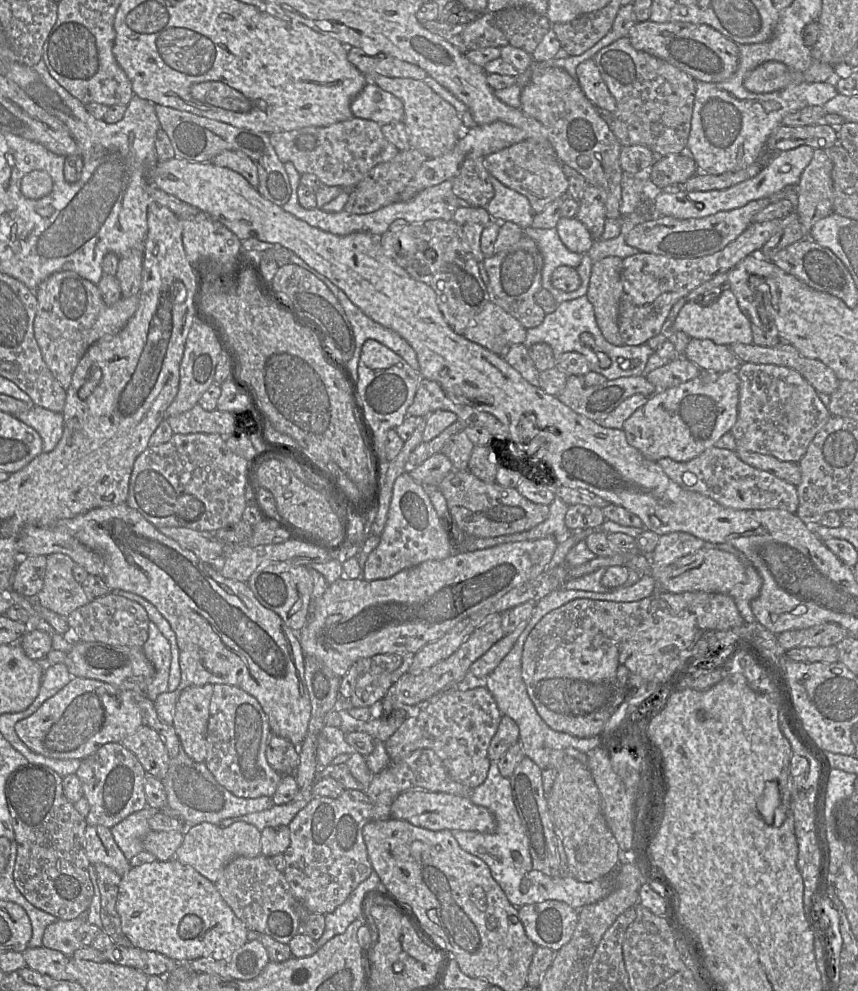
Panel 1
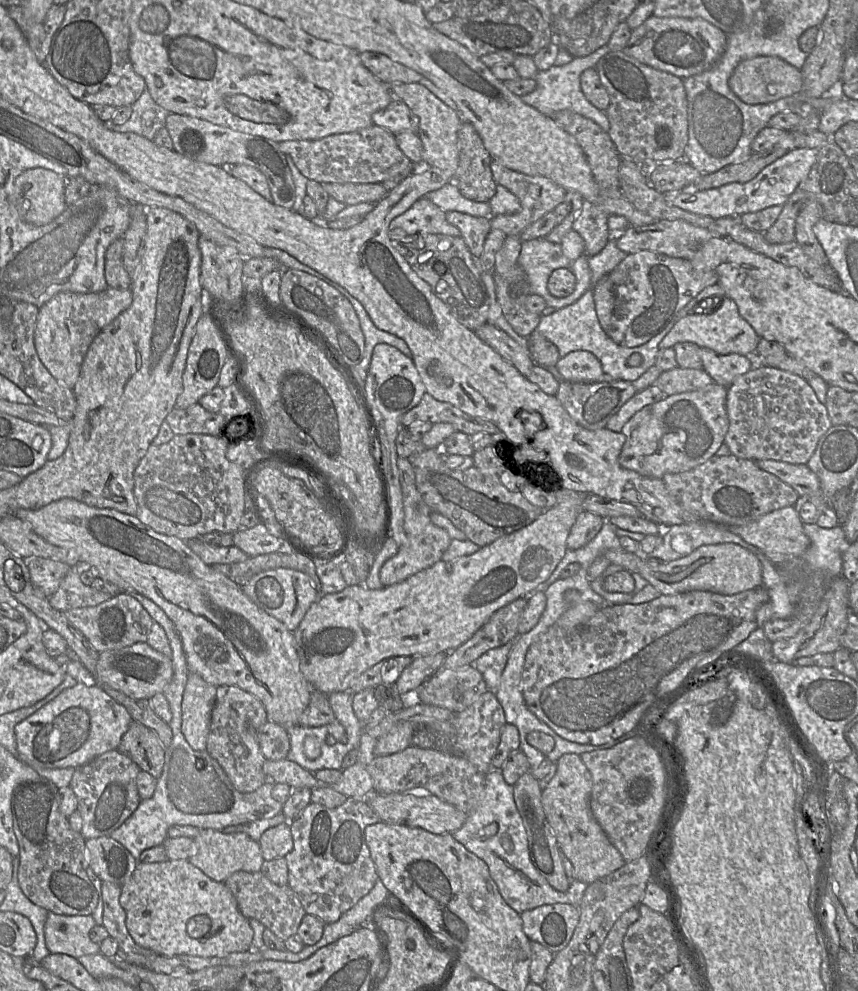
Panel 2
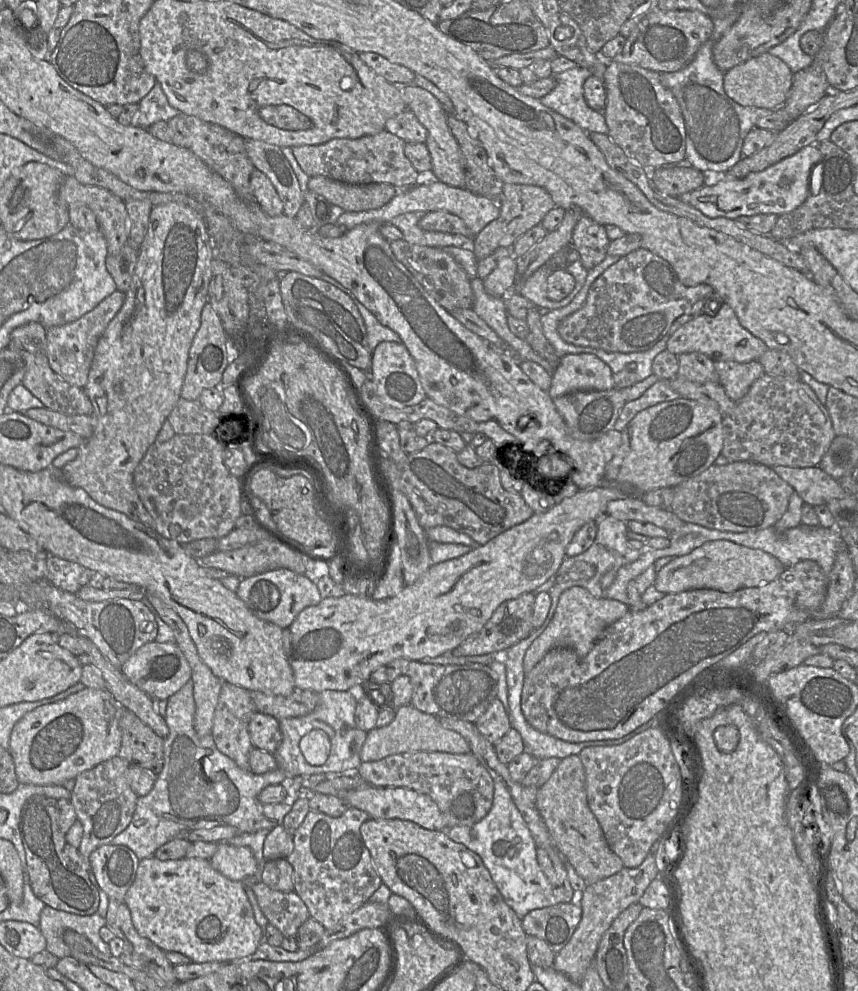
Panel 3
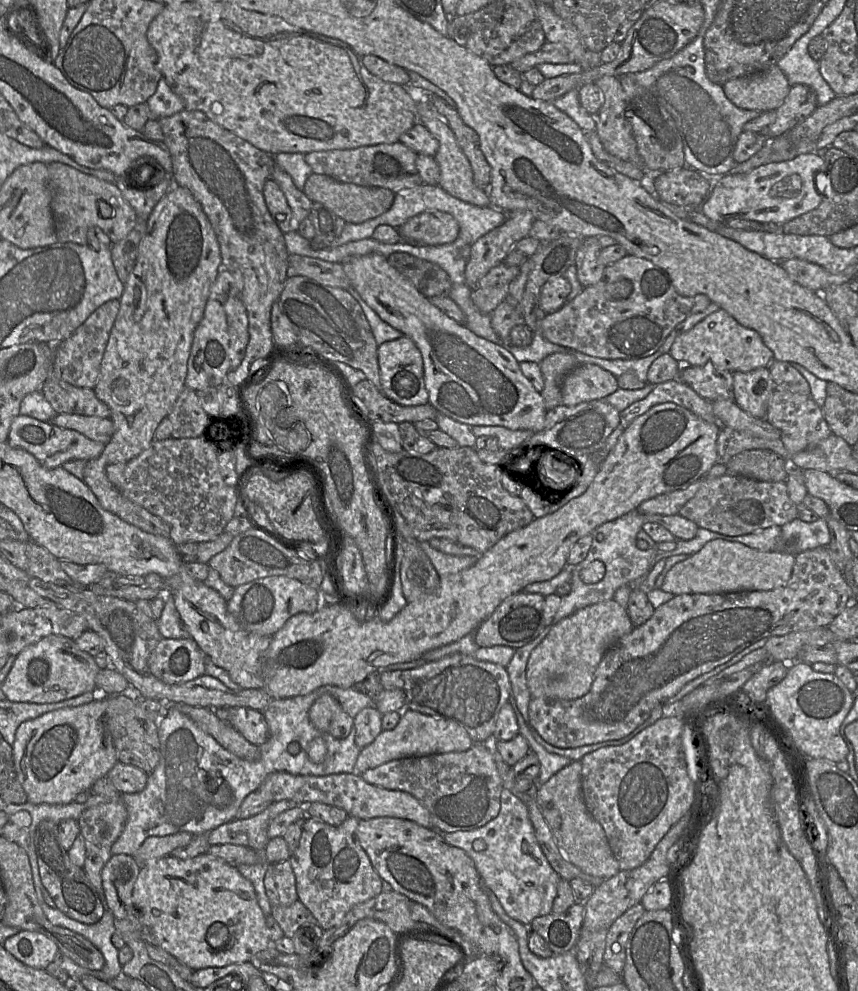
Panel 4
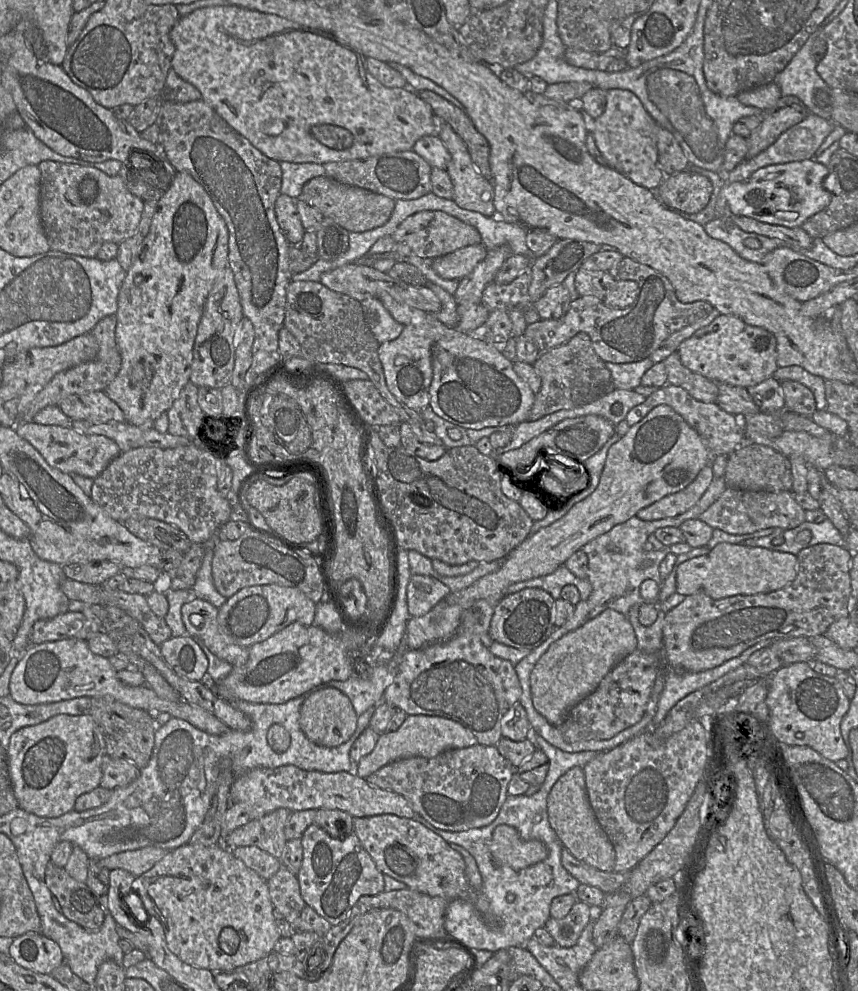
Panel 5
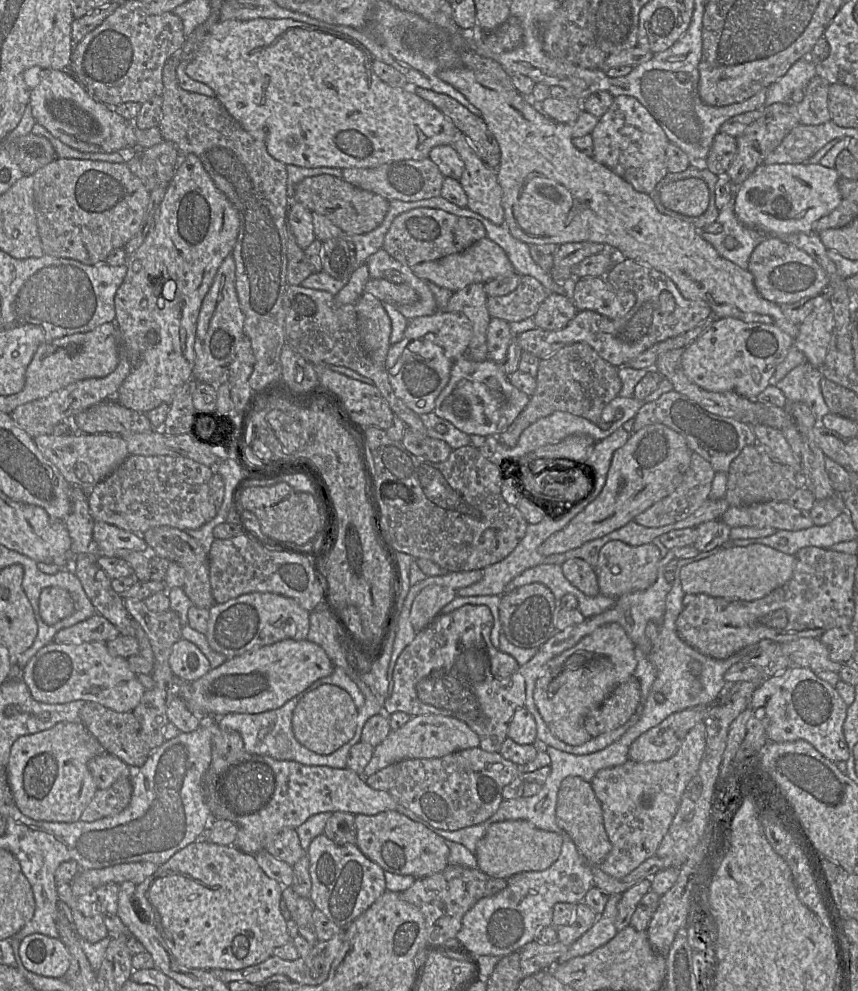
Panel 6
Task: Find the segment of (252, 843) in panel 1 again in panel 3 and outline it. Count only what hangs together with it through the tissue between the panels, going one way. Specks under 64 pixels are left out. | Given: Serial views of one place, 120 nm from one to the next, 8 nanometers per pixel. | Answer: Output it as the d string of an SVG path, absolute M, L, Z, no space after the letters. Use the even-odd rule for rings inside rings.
M219 842L217 851L209 859L211 866L234 881L252 877L257 871L256 859L249 847Z

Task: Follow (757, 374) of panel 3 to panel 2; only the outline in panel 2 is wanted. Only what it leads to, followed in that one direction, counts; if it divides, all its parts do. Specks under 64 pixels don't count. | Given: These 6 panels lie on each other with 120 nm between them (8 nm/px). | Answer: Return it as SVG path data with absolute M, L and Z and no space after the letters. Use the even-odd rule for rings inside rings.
M702 347L700 357L705 370L715 383L729 387L736 377L747 373L754 367L751 356L745 356L737 353L718 354L717 352Z

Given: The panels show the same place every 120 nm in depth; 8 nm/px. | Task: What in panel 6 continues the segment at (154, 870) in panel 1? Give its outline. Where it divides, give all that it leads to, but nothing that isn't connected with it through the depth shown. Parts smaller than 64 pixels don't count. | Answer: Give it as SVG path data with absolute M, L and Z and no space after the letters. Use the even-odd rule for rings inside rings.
M199 839L176 852L155 873L136 885L134 901L145 919L155 925L176 960L195 969L240 970L269 959L277 947L292 940L281 914L282 886L269 878L255 856L235 846Z

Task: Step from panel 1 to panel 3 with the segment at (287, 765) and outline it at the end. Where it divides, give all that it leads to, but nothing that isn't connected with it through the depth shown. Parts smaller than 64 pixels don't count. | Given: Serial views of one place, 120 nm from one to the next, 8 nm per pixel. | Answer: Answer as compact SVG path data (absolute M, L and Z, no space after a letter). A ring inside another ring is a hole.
M255 712L249 721L248 731L254 748L273 754L282 741L279 721L260 712Z

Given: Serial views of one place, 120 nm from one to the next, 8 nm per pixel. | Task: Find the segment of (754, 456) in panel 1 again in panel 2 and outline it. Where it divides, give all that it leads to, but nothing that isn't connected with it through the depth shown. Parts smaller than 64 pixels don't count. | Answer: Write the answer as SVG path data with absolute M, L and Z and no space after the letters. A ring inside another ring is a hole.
M772 459L756 461L758 467L777 476L781 481L791 486L799 496L810 495L820 488L817 475L807 464L791 464Z

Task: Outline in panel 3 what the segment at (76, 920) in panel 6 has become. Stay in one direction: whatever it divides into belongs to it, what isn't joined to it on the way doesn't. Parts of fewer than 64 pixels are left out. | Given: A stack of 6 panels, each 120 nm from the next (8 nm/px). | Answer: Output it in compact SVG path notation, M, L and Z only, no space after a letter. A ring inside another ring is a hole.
M41 795L32 796L25 804L20 825L20 836L26 854L27 872L32 890L45 905L56 910L87 916L94 914L100 904L100 896L89 879L90 863L79 853L78 848L66 841L66 835L61 831L58 821L57 799Z

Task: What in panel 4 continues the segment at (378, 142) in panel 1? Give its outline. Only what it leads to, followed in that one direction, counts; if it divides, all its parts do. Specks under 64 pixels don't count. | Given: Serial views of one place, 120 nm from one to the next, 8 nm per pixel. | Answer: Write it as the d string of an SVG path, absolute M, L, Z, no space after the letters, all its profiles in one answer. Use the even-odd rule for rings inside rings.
M401 141L359 146L350 149L312 151L304 154L305 161L316 174L362 186L384 187L395 194L423 183L416 168L416 153Z

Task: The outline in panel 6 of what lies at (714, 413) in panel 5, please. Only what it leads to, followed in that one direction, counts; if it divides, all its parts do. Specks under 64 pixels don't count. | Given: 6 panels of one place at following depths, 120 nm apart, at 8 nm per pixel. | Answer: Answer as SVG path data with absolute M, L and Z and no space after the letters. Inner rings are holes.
M675 390L662 394L652 402L644 403L633 419L633 432L655 423L663 424L674 430L684 438L692 452L702 456L711 464L715 472L725 474L741 450L756 443L752 426L710 413Z

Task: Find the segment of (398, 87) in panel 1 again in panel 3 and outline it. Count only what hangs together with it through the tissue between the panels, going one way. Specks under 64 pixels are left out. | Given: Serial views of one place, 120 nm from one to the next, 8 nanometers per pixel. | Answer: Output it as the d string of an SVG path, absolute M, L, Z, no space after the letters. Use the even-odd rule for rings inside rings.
M412 85L401 87L401 95L407 109L411 110L419 122L426 128L428 135L426 146L431 156L431 172L433 176L450 186L464 188L465 187L465 169L464 160L460 151L459 144L452 134L448 123L448 113L441 103L427 90Z

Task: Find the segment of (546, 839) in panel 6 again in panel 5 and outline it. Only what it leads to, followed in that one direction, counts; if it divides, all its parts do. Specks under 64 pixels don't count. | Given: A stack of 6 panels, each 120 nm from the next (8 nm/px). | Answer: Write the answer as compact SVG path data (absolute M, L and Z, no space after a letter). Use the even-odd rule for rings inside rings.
M499 825L492 833L490 851L499 866L521 870L545 860L546 846L538 840L523 840L518 831L507 825Z

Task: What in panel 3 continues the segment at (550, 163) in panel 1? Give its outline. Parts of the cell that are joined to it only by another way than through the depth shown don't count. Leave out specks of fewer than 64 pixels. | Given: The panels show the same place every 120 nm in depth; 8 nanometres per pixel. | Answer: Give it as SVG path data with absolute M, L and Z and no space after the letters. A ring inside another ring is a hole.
M502 183L502 206L498 218L487 224L474 237L474 254L478 261L491 255L497 248L512 248L515 241L526 231L541 223L555 203L542 187L528 184Z

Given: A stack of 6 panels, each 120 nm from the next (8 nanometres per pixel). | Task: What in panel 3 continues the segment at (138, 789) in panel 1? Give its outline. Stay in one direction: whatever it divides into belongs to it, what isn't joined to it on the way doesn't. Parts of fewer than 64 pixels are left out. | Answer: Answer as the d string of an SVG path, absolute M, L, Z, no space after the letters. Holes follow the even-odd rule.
M117 755L82 772L72 782L70 800L77 819L83 826L83 836L78 850L84 859L89 860L94 850L111 843L132 820L138 796L133 792L126 778L129 766L125 759Z

